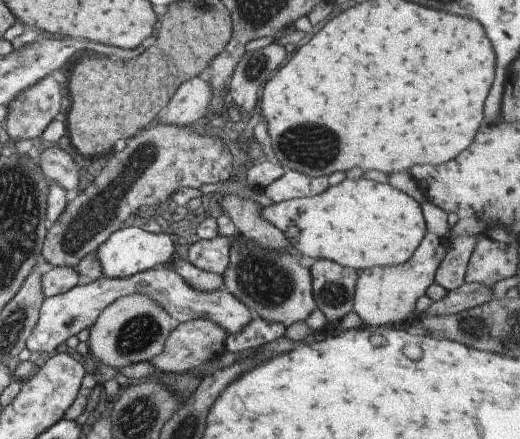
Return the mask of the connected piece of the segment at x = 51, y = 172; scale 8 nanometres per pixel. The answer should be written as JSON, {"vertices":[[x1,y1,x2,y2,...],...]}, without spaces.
{"vertices":[[52,146,41,154,38,153,37,162,41,172,54,180,66,191,79,190,80,170,75,160,63,149]]}

